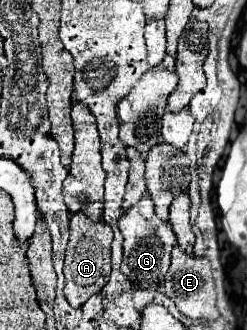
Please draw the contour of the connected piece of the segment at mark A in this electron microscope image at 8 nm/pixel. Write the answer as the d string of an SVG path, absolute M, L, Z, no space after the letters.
M72 214L70 218L70 240L66 248L64 260L64 296L70 306L80 308L92 294L100 292L102 286L110 278L110 242L112 242L112 226L108 222L92 222L84 214Z

